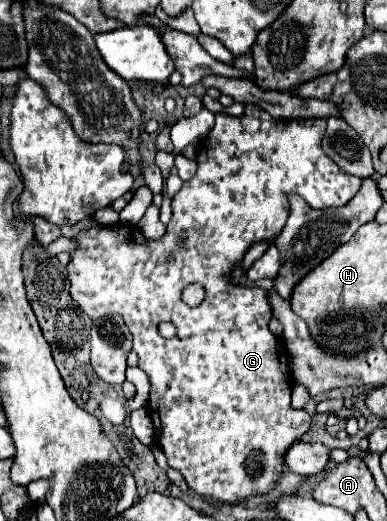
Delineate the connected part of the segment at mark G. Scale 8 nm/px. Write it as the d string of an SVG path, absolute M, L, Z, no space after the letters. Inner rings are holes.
M246 104L244 106L244 114L240 116L230 116L226 112L218 112L216 114L216 124L210 130L210 134L202 140L202 146L198 150L196 162L198 162L198 172L184 182L182 190L174 196L172 200L172 220L168 222L168 232L162 240L148 240L138 226L130 226L130 224L116 224L116 226L92 226L82 230L74 240L76 240L76 248L70 252L70 264L66 266L68 270L68 280L70 280L70 294L74 298L74 302L86 312L86 316L90 320L98 320L106 314L118 314L122 316L124 324L128 326L128 330L134 336L134 350L140 358L138 366L148 374L150 378L150 398L148 398L148 414L152 418L154 430L156 430L156 444L162 448L162 452L168 458L168 466L178 470L184 480L188 482L190 490L194 490L196 494L200 494L202 498L218 498L224 500L226 504L234 504L238 500L248 498L250 494L266 494L274 488L276 480L282 476L284 464L282 464L282 456L286 454L286 448L296 442L304 432L310 430L310 416L306 410L294 410L290 406L290 392L292 392L292 378L290 378L290 370L288 370L288 354L284 350L284 344L278 336L274 336L268 330L268 322L272 318L272 308L268 302L268 294L266 290L258 288L258 286L236 286L230 282L230 272L234 270L236 264L242 262L244 254L248 252L248 248L256 242L274 242L274 238L282 232L286 220L288 220L288 196L290 194L300 194L310 208L338 208L348 204L354 194L360 190L362 180L358 176L352 176L348 172L344 172L334 160L330 160L324 150L322 150L322 138L326 132L326 120L320 118L308 118L308 120L274 120L268 112L262 112L262 108ZM198 282L204 286L206 290L206 298L200 306L196 308L188 308L182 302L182 290L192 284ZM160 322L172 322L176 326L176 336L172 338L162 338L158 332L158 324Z

